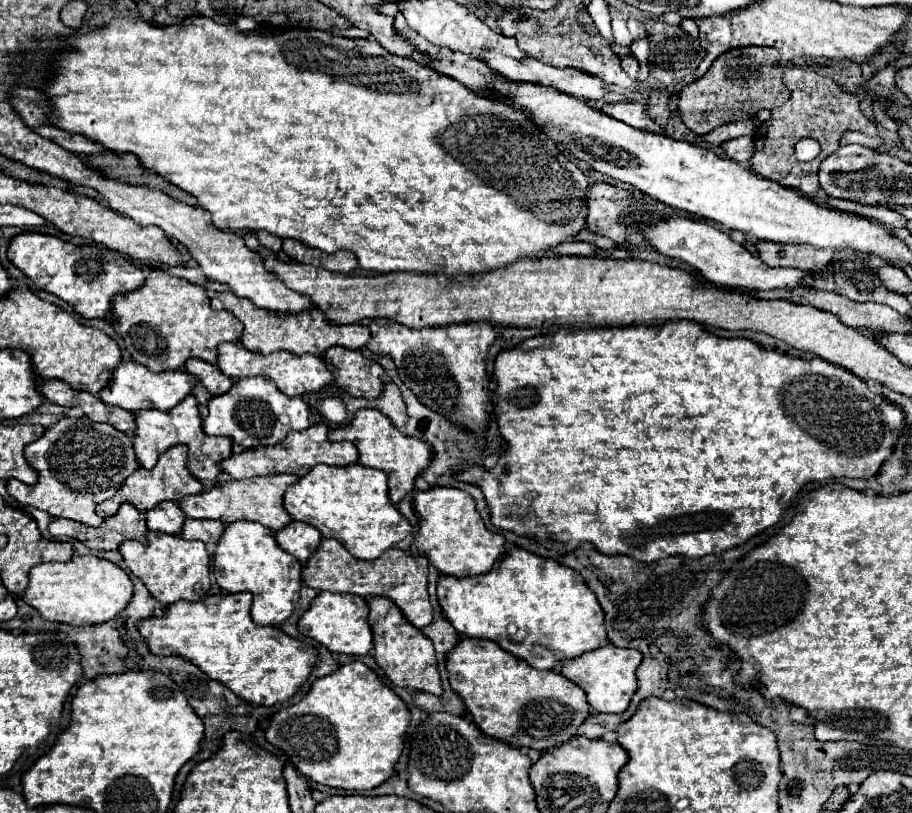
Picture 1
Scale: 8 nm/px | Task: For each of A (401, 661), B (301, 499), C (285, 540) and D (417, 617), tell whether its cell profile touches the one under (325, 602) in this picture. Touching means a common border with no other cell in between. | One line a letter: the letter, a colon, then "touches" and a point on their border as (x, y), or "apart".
A: touches (369, 625)
B: apart
C: apart
D: touches (344, 592)

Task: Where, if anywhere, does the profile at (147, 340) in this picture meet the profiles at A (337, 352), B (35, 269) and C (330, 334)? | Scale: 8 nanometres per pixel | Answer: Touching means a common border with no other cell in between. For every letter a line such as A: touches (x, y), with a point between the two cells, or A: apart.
A: apart
B: touches (125, 293)
C: touches (232, 313)

